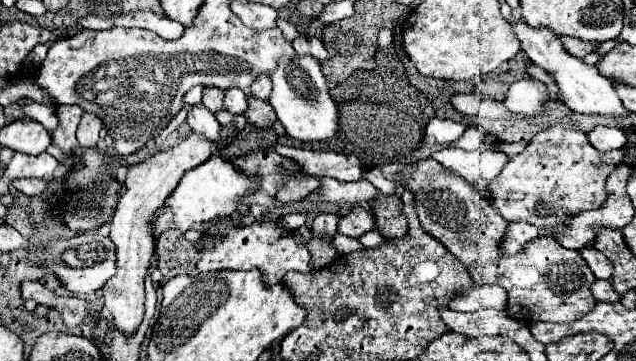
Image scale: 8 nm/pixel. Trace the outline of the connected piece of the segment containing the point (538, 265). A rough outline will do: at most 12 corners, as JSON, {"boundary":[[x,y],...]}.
{"boundary":[[538,236],[468,268],[518,322],[574,322],[596,280],[578,250]]}

